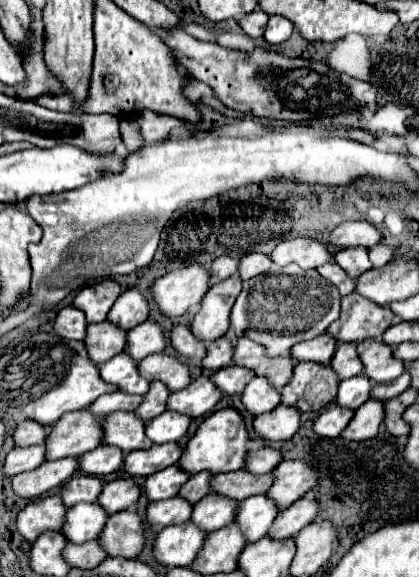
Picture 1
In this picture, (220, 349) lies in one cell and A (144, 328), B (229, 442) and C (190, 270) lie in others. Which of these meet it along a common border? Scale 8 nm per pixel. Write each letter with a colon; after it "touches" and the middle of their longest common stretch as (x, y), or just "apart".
A: apart
B: apart
C: apart

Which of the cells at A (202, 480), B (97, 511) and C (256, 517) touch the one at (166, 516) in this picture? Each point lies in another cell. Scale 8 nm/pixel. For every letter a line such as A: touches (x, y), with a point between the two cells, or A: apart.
A: touches (186, 499)
B: apart
C: apart

